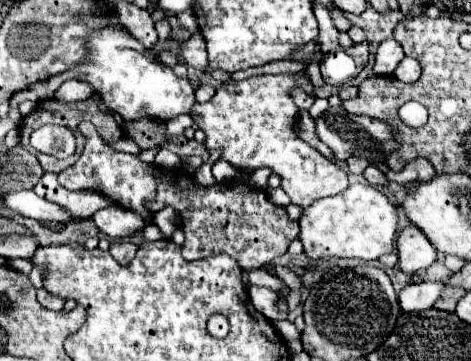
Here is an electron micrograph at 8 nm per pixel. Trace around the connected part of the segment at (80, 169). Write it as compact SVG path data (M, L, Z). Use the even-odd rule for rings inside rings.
M88 121L80 123L80 131L86 135L86 147L80 155L80 159L64 169L62 173L58 173L58 181L62 187L66 187L68 191L94 191L104 195L106 199L110 199L112 203L134 211L138 215L144 217L146 225L154 223L154 213L148 209L148 203L156 199L156 177L154 177L154 165L152 163L144 163L134 155L128 153L120 153L114 151L96 131L96 127Z

